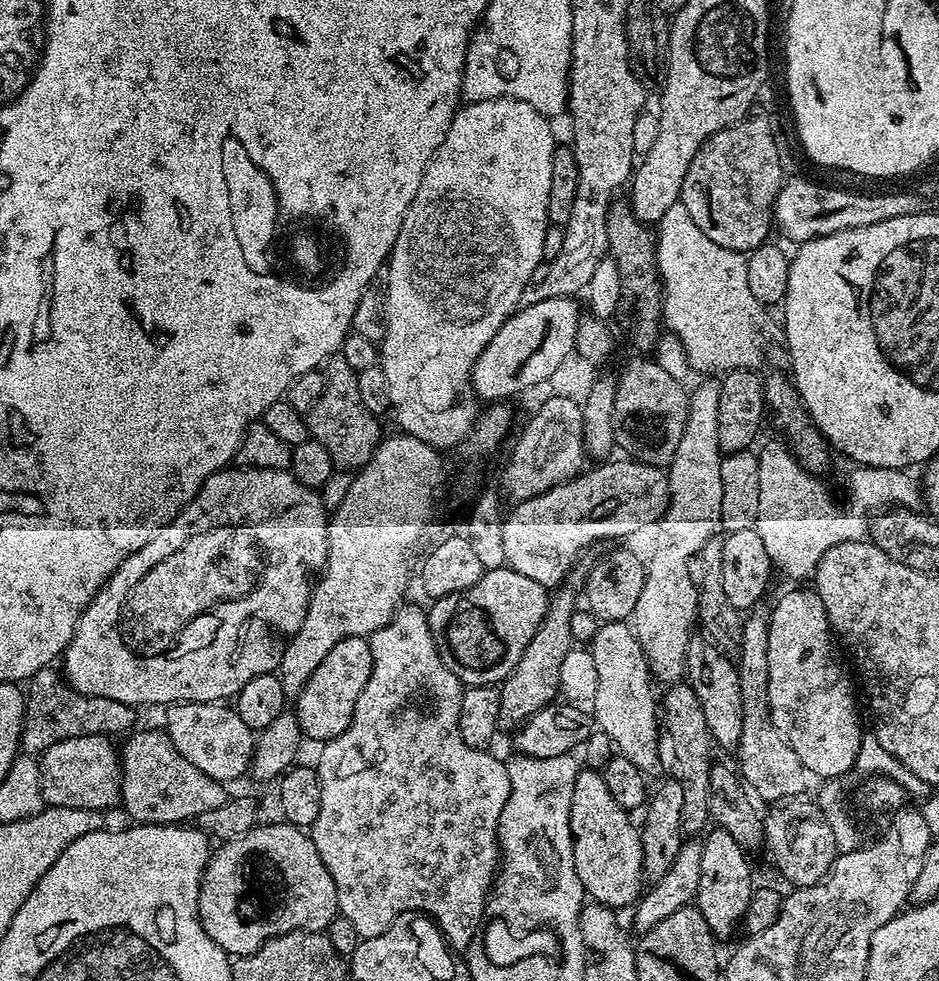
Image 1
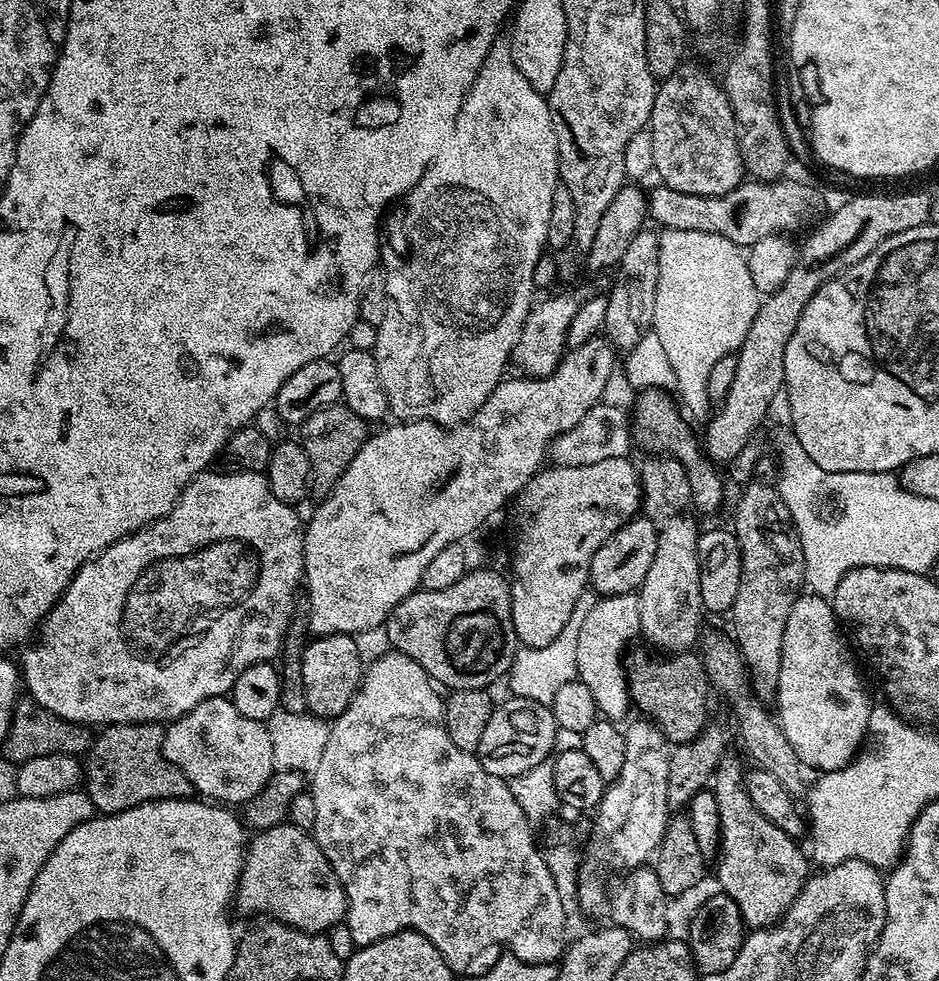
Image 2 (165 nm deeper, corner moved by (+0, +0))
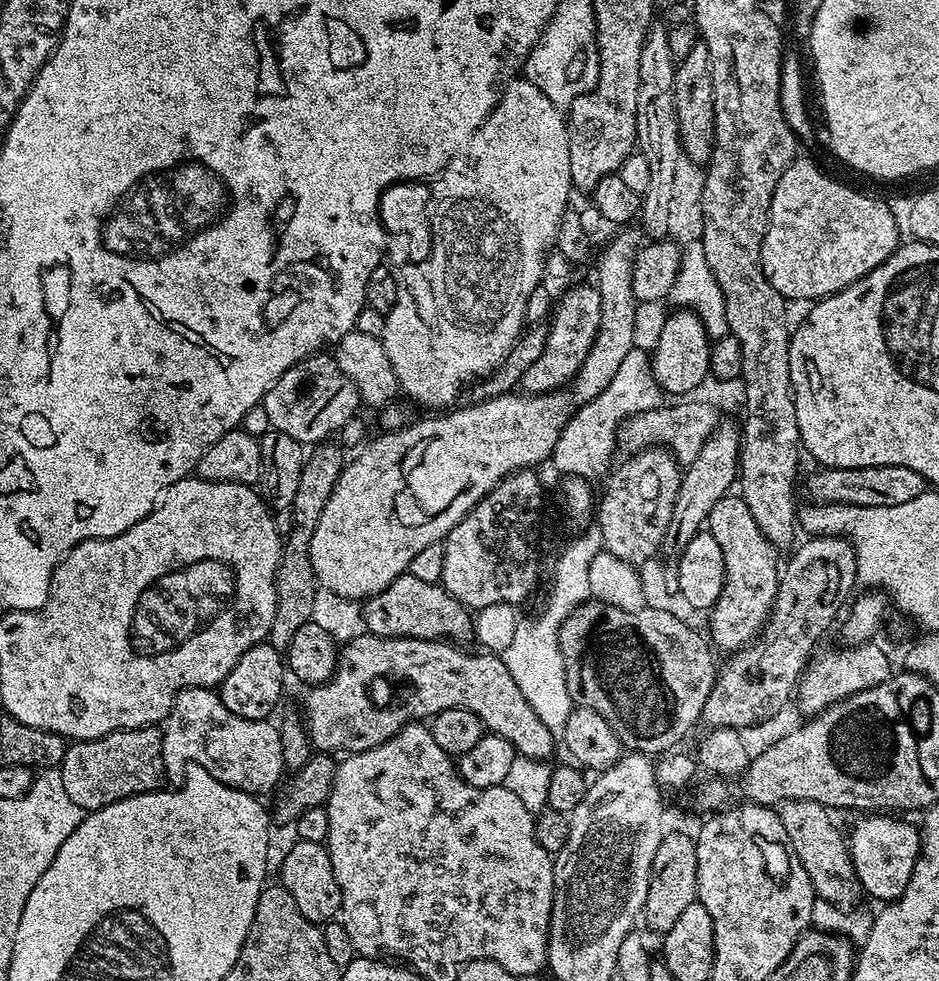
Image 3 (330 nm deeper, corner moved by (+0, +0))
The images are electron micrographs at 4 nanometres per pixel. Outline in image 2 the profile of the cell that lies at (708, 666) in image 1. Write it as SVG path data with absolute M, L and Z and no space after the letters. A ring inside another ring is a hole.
M725 754L720 759L710 785L714 798L718 798L720 823L720 850L714 876L720 880L721 893L738 904L749 929L771 928L780 923L794 898L798 898L803 890L810 875L810 860L793 837L778 830L778 826L750 802L750 794L744 785L746 764L732 755Z

